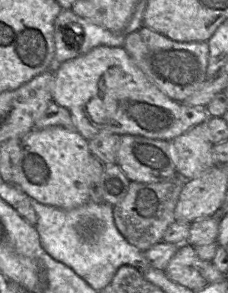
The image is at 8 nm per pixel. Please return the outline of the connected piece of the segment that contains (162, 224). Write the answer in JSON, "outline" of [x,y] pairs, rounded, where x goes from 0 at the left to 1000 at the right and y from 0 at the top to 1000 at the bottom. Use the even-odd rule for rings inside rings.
{"outline":[[[789,604],[680,625],[570,621],[544,679],[500,703],[500,758],[535,805],[614,857],[711,826],[728,782],[768,758],[763,717],[816,614]]]}

